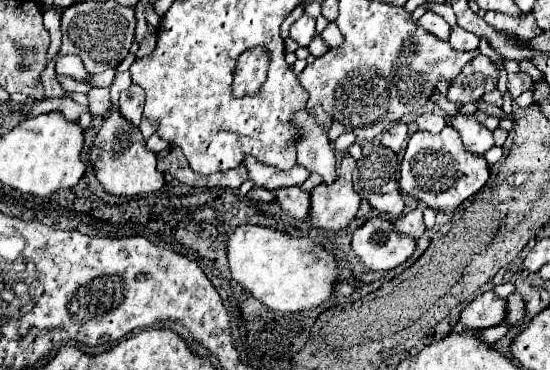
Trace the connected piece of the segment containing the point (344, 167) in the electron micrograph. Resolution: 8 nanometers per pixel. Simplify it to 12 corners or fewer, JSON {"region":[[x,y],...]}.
{"region":[[355,160],[311,192],[313,226],[341,230],[357,214]]}

